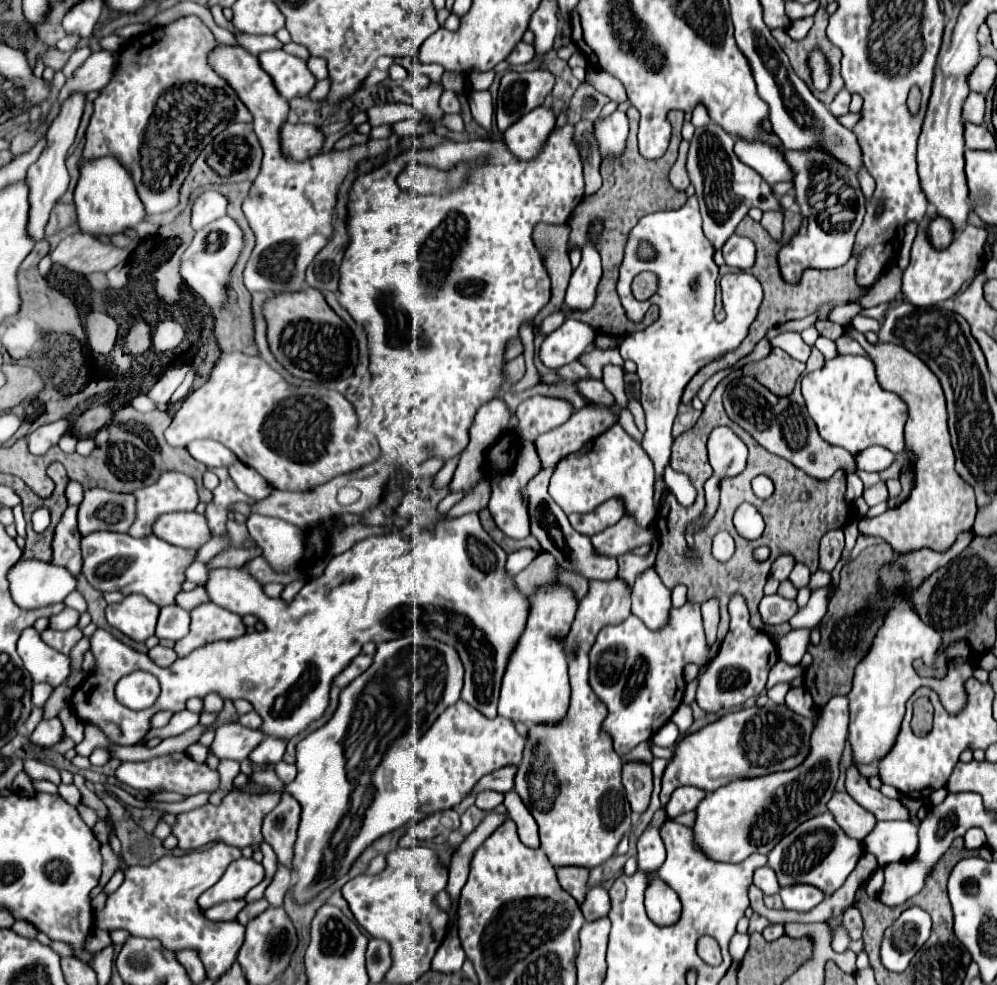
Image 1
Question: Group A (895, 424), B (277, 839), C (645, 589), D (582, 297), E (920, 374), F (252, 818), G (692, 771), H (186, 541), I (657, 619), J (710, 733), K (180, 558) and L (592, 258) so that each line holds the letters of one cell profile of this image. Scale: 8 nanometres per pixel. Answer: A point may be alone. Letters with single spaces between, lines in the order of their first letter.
A
B
C I
D L
E
F
G J
H
K

